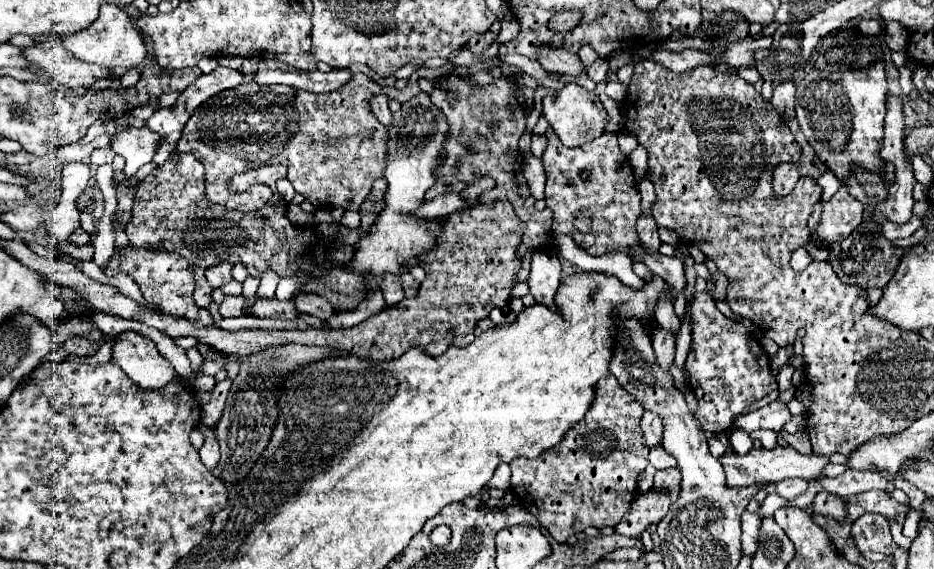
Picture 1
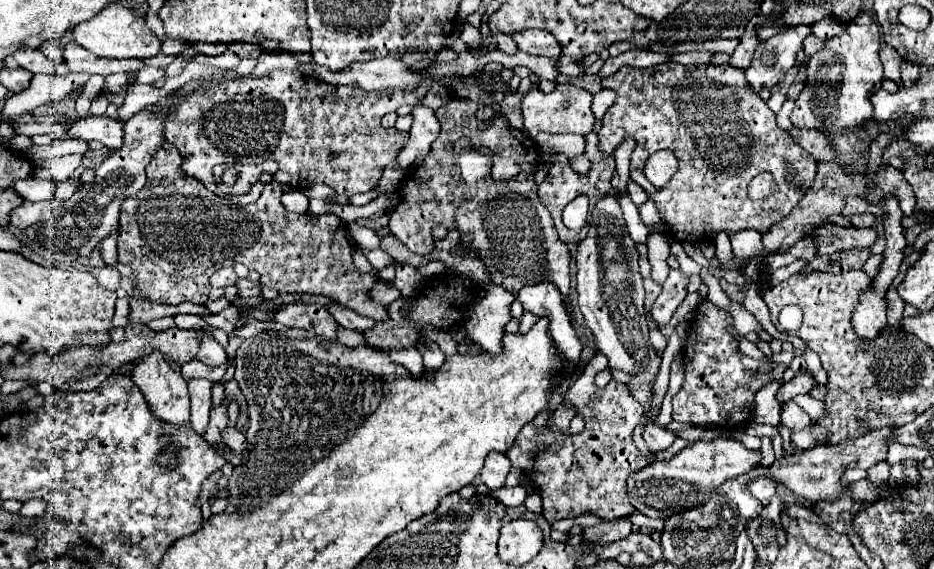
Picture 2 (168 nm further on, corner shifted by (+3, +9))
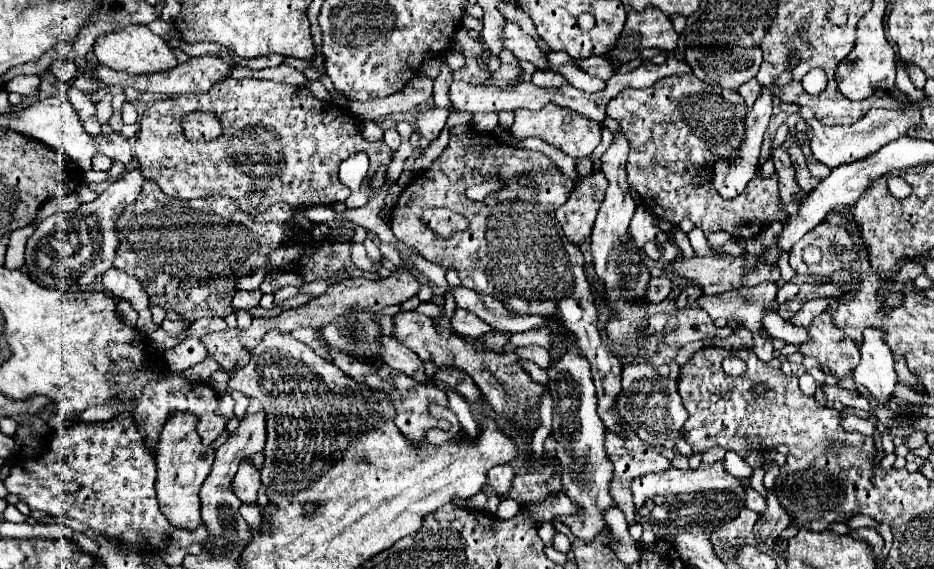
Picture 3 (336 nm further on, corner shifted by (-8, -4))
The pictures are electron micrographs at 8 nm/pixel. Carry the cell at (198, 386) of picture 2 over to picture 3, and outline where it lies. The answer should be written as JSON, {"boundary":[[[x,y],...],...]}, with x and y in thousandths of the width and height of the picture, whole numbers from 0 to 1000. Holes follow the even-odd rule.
{"boundary":[[[241,689],[241,692],[234,692],[232,699],[234,699],[234,724],[243,735],[249,735],[249,703],[247,703],[247,696]]]}

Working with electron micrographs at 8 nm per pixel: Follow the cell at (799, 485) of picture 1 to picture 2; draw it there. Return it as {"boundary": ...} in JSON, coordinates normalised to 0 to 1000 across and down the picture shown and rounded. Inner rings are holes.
{"boundary":[[[820,838],[803,842],[803,845],[801,845],[801,863],[803,863],[809,877],[818,880],[818,877],[824,877],[824,873],[831,866],[831,849],[824,845],[824,842],[820,842]]]}

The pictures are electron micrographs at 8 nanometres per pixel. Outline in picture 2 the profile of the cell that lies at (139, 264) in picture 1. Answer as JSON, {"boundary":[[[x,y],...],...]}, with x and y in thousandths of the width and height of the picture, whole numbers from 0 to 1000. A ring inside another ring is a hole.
{"boundary":[[[218,596],[218,610],[214,610],[214,624],[210,624],[210,631],[225,645],[240,641],[244,634],[240,610],[231,596]]]}

